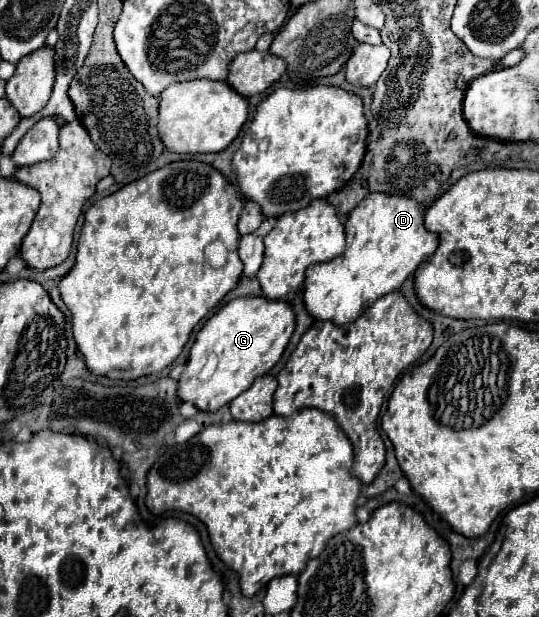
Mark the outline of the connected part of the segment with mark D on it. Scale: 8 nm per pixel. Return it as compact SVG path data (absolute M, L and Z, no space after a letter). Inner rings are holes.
M372 192L346 220L344 252L306 270L304 302L308 312L316 320L332 320L338 326L354 322L378 298L398 290L438 244L438 234L424 228L424 208L420 202L400 194Z

